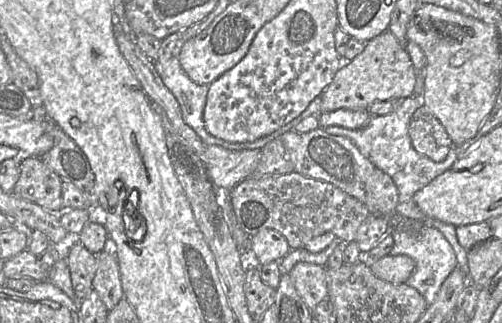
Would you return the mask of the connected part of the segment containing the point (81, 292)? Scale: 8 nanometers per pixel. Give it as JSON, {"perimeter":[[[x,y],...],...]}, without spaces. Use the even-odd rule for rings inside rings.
{"perimeter":[[[75,241],[69,250],[67,264],[76,298],[81,301],[93,290],[92,281],[97,269],[97,255]]]}

